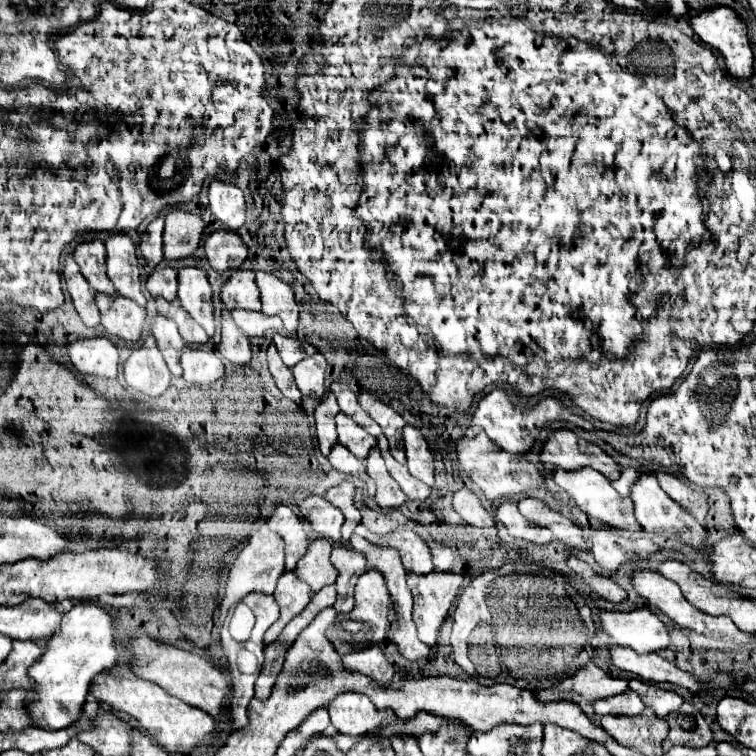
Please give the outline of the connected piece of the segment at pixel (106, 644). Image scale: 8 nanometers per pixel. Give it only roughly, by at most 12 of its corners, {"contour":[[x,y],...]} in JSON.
{"contour":[[77,603],[29,671],[33,725],[81,719],[117,655],[111,611]]}

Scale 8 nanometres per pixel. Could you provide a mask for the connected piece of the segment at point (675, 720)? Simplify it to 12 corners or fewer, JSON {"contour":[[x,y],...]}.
{"contour":[[689,703],[667,717],[667,753],[673,745],[705,747],[713,733]]}

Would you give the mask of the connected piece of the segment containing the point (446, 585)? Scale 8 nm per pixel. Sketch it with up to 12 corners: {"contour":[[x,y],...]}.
{"contour":[[407,575],[419,639],[435,647],[463,577]]}

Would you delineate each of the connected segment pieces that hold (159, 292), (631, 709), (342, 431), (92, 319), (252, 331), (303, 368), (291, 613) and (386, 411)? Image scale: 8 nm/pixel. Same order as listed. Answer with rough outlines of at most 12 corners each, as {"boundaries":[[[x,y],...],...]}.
{"boundaries":[[[155,269],[145,285],[151,297],[177,299],[177,271]],[[635,691],[593,703],[595,713],[639,715],[645,705]],[[339,413],[339,443],[365,461],[377,445],[363,427]],[[73,257],[63,277],[75,309],[87,327],[99,327],[95,293]],[[241,309],[231,311],[237,327],[259,337],[267,331],[267,317]],[[301,361],[293,369],[303,397],[325,395],[325,365]],[[285,571],[273,597],[281,615],[265,633],[273,643],[283,627],[307,607],[311,589]],[[371,397],[359,405],[379,423],[391,455],[405,463],[403,417]]]}

